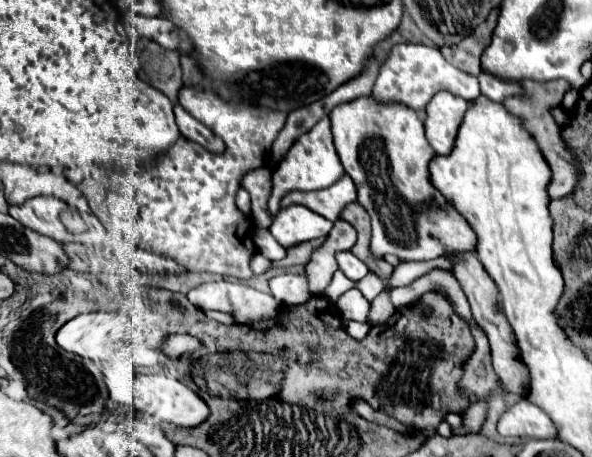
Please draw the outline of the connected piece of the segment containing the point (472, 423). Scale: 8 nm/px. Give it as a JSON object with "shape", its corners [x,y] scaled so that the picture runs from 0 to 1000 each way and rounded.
{"shape":[[[826,869],[802,873],[789,899],[782,899],[782,934],[762,939],[765,952],[802,952],[813,943],[819,917],[823,917],[823,895],[826,895]]]}

